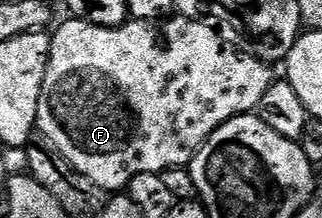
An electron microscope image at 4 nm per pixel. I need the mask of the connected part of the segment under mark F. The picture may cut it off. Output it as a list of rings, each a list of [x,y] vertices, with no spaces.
[[[174,16],[160,24],[130,20],[124,26],[115,28],[103,28],[75,17],[70,17],[68,21],[61,27],[58,25],[52,31],[49,40],[49,63],[43,80],[43,92],[39,96],[37,130],[40,137],[51,140],[51,144],[55,144],[55,148],[59,152],[63,152],[63,156],[67,156],[67,160],[72,166],[79,172],[83,172],[83,176],[87,176],[87,180],[94,182],[103,192],[124,191],[128,187],[129,181],[135,176],[161,175],[163,171],[174,170],[176,166],[188,167],[198,150],[201,149],[201,145],[224,122],[236,118],[238,114],[254,113],[260,107],[263,96],[275,80],[275,74],[269,71],[272,70],[270,63],[262,60],[256,53],[253,53],[254,55],[244,54],[243,51],[236,50],[227,39],[221,38],[220,32],[216,30],[216,28],[218,29],[216,25],[205,20]]]

